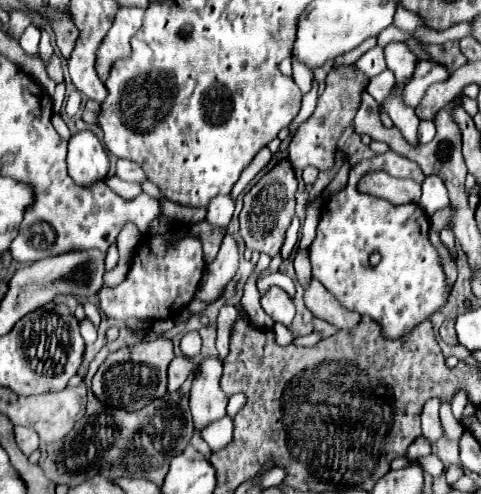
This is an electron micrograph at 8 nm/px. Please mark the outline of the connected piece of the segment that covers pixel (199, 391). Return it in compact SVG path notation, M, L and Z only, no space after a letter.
M206 357L200 363L200 377L194 379L192 383L190 411L198 433L226 415L228 397L220 391L218 385L220 375L222 375L222 361L216 357Z

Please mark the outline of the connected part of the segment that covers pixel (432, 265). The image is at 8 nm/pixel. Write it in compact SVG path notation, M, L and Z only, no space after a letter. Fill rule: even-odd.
M388 151L384 155L376 155L368 161L362 161L350 169L350 179L344 191L340 191L336 197L328 199L322 205L320 211L320 223L316 231L316 239L310 245L310 263L312 263L312 277L318 279L338 301L342 307L356 311L360 315L368 315L380 323L382 335L388 339L400 339L400 335L410 333L414 327L418 327L422 321L430 319L436 311L440 311L452 291L452 285L446 281L446 273L440 261L438 251L432 247L428 239L428 215L420 205L394 205L386 199L372 197L368 193L358 191L358 181L370 173L370 171L386 171L392 177L400 179L412 179L416 183L424 181L424 171L418 163ZM370 253L380 253L380 263L376 267L368 265Z

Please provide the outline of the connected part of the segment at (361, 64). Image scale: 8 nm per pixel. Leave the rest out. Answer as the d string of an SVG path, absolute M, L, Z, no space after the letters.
M375 46L366 51L356 63L354 63L356 69L360 69L368 79L372 79L374 75L382 73L386 69L386 63L384 63L384 53L382 53L382 47Z

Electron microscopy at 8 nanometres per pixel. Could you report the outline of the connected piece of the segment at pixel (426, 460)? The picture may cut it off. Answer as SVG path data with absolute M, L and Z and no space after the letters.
M428 455L428 457L422 457L420 463L424 463L424 471L430 473L432 477L440 477L444 473L444 465L442 461L436 457L436 455Z

